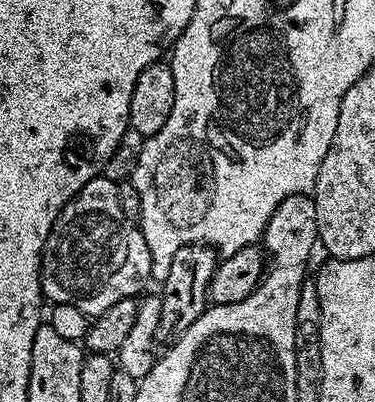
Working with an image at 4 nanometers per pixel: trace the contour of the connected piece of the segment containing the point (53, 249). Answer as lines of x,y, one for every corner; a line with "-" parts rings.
106,176
93,178
55,220
41,253
41,292
50,303
75,304
79,312
96,316
107,312
111,304
119,304
119,300
137,298
146,289
145,281
150,281
153,273
151,252
140,225
123,212
117,188
118,183

